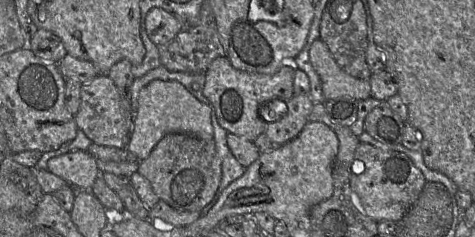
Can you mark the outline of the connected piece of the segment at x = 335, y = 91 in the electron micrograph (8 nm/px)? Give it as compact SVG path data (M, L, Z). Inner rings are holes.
M320 39L311 44L309 59L320 77L325 100L351 97L362 101L371 96L369 79L358 79L346 73L335 61L327 44Z

